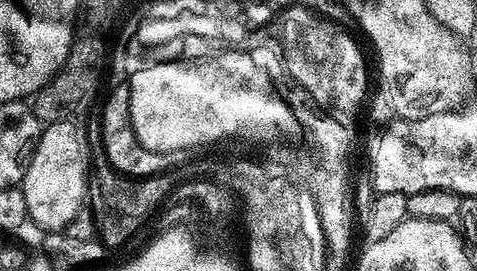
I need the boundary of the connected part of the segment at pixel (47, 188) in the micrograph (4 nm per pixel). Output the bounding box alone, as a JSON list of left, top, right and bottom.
[21,121,88,233]

